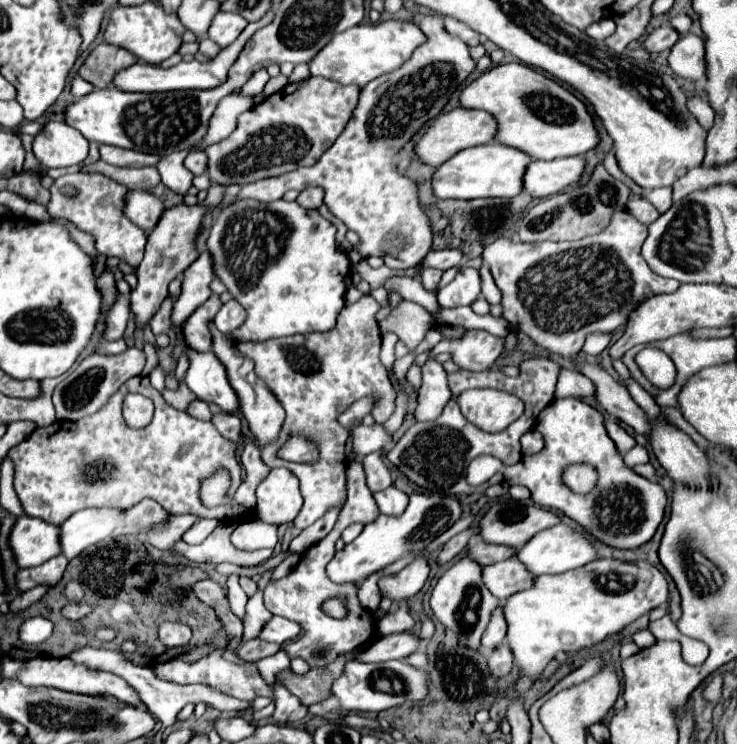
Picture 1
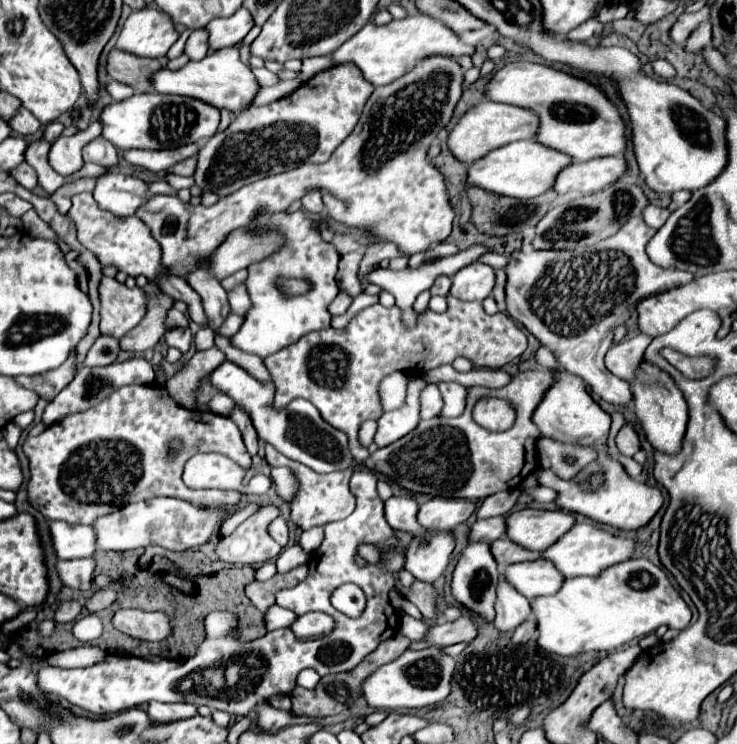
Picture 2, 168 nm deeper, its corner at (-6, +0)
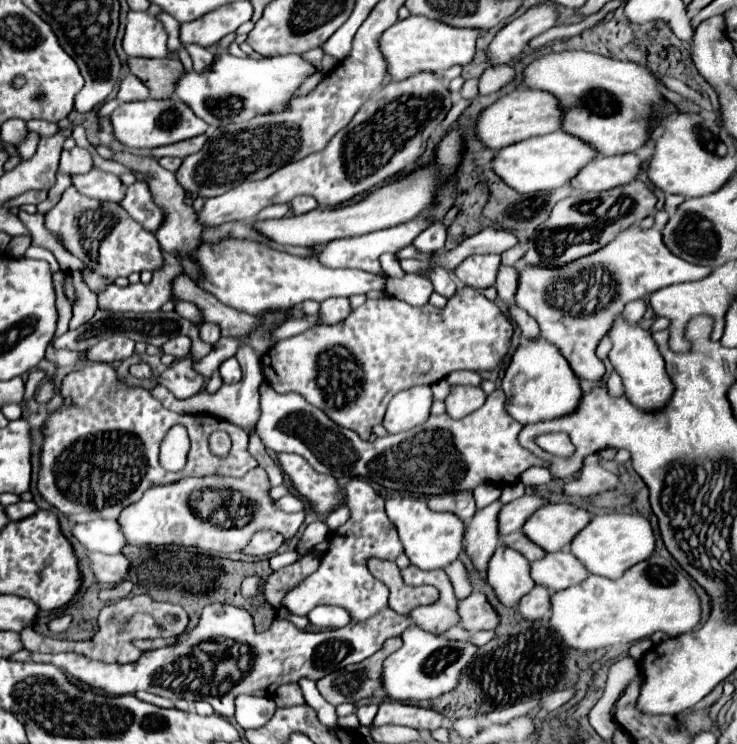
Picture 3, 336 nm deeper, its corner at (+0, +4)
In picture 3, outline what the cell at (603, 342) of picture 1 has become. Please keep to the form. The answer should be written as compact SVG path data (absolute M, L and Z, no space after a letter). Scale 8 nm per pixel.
M634 300L634 302L628 302L624 306L622 316L628 324L636 324L644 316L644 312L646 312L646 302L644 300Z

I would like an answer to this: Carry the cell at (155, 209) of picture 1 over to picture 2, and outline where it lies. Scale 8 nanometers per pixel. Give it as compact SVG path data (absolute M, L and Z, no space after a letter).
M108 172L96 180L94 200L100 208L110 210L114 216L134 216L136 208L146 202L148 186L120 172Z

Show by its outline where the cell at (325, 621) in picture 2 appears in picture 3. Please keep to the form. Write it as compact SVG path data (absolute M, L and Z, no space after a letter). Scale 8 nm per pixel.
M316 606L308 614L308 622L316 628L342 628L348 624L348 612L338 606Z

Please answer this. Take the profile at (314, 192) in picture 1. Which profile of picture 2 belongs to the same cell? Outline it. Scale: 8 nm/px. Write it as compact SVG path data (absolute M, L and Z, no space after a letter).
M312 190L308 192L304 198L302 198L302 208L310 214L320 214L324 210L324 204L322 204L322 196L318 190Z

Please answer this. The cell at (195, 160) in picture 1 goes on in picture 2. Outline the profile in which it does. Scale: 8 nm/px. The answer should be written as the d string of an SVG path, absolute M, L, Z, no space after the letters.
M192 156L192 158L188 158L188 160L182 160L182 162L174 164L174 166L170 168L170 172L172 172L172 174L178 174L178 176L192 176L192 174L194 174L194 168L196 168L196 158Z

